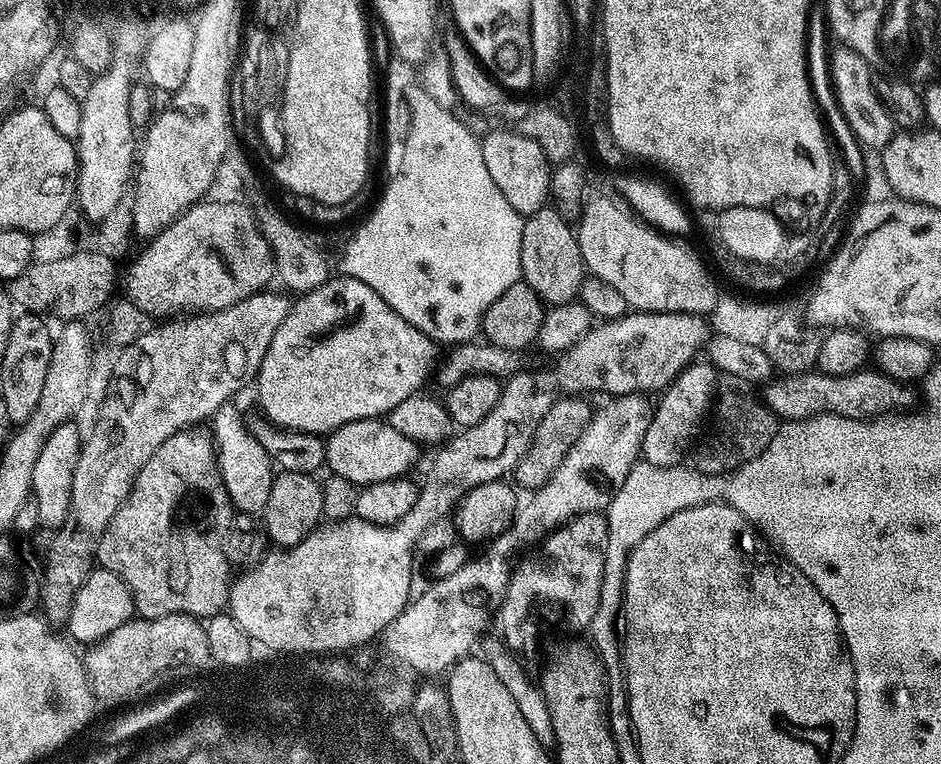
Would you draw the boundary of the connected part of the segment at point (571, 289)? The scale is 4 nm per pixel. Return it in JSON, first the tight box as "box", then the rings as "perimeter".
{"box":[520,206,586,305],"perimeter":[[[551,206],[531,212],[525,219],[520,274],[523,283],[531,286],[545,305],[571,304],[580,295],[586,269],[576,234],[577,229]]]}

